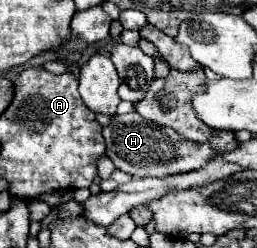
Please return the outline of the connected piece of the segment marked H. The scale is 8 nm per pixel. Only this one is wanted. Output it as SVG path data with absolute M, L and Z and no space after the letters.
M136 111L126 115L114 115L110 125L102 127L102 135L106 141L106 155L114 161L114 165L130 173L134 177L168 177L168 175L180 175L188 171L202 169L208 165L208 161L216 155L222 155L220 151L212 149L212 145L206 143L194 143L180 133L176 133L172 127L162 127L156 123L146 121Z

